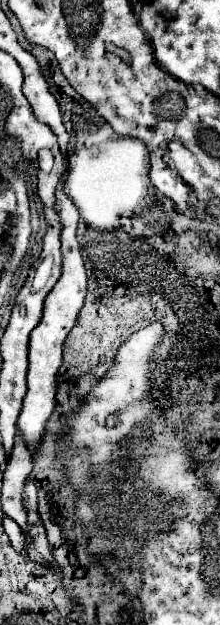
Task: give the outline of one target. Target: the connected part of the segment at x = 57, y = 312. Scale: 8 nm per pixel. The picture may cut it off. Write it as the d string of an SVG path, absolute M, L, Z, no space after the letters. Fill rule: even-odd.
M64 179L56 187L56 213L60 215L62 223L62 233L60 233L60 243L62 243L62 277L54 285L54 289L46 295L44 299L44 311L38 327L30 333L30 345L28 345L28 393L24 397L24 407L18 417L18 429L26 437L28 449L34 453L40 447L40 437L44 433L46 421L54 411L56 405L56 371L62 365L62 345L64 339L68 337L70 329L76 323L76 317L84 305L84 295L86 295L86 269L82 263L82 255L78 249L76 241L76 227L78 227L78 209L70 201L70 197L64 193Z

